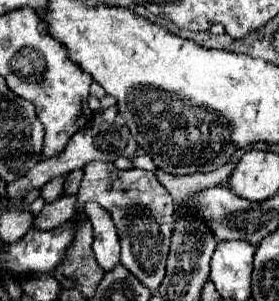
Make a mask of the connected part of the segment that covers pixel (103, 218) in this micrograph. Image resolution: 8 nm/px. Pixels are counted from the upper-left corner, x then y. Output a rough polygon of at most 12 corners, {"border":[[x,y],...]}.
{"border":[[96,202],[84,204],[94,228],[96,262],[110,272],[120,262],[112,218]]}

